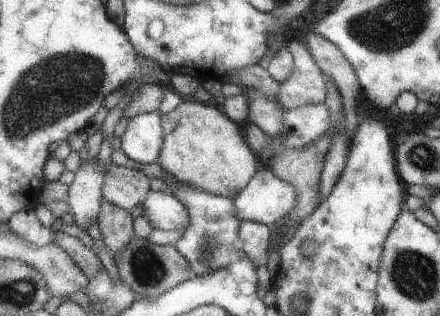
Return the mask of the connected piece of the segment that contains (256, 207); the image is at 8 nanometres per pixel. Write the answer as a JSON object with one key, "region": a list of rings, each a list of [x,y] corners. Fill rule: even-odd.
{"region":[[[270,168],[260,169],[235,197],[235,214],[240,225],[243,221],[255,221],[272,227],[296,205],[296,200],[293,185],[280,180]]]}

